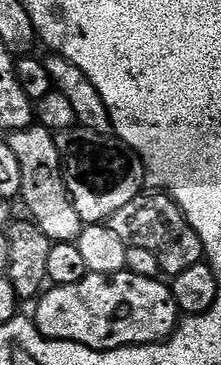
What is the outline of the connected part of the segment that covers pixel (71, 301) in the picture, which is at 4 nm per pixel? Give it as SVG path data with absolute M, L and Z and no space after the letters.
M130 272L114 275L98 275L89 273L82 283L69 285L52 285L35 302L36 314L34 320L36 329L50 341L73 341L91 349L122 349L125 345L155 345L168 340L176 331L176 326L182 314L174 303L174 295L163 280L146 279L142 275Z

